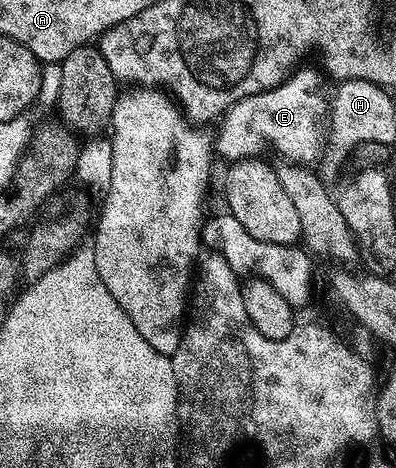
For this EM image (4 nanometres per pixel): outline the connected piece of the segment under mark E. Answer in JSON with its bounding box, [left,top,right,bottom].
[216,69,328,165]

